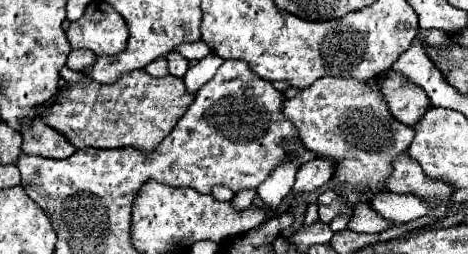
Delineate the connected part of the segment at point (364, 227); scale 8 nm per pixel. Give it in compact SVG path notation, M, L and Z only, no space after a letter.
M365 204L357 207L350 223L350 229L359 233L380 233L389 230L391 226L397 226L391 220L385 220L385 218L379 216Z

